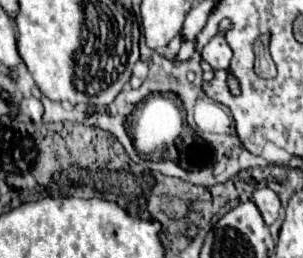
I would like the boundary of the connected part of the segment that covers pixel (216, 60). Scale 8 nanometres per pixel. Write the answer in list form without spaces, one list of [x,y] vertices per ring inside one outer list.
[[[216,34],[202,50],[200,50],[202,60],[206,60],[214,70],[218,68],[228,68],[232,60],[232,50],[222,34]]]

